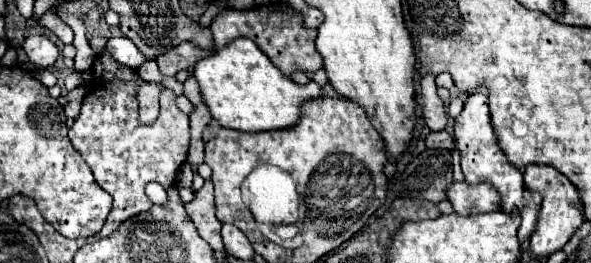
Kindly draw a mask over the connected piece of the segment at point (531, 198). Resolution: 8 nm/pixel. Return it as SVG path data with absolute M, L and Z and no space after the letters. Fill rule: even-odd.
M478 90L472 94L466 104L462 114L454 120L454 134L456 134L456 146L462 154L462 172L468 184L478 184L478 182L488 182L496 188L500 194L500 210L502 212L512 212L520 210L522 212L522 226L518 232L520 244L524 244L536 230L536 216L534 214L540 208L542 198L538 194L530 194L524 188L522 182L522 172L514 166L508 164L508 160L502 156L502 150L498 148L498 142L494 140L494 130L490 124L490 114L488 114L488 96L486 90Z

